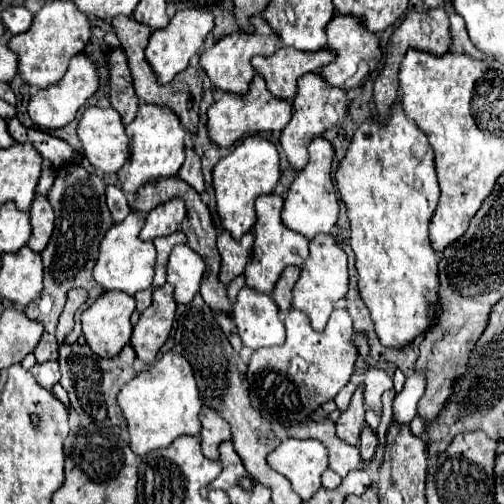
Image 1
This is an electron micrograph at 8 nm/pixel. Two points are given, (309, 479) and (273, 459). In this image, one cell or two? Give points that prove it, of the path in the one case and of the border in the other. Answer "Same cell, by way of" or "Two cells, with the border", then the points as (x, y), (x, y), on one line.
Same cell, by way of (292, 463)

